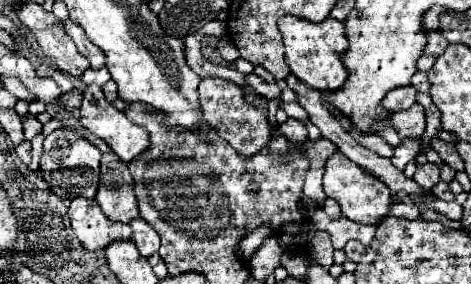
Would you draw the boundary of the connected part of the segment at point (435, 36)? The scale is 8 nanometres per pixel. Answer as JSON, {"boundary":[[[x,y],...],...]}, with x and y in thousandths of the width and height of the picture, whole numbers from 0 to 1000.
{"boundary":[[[932,109],[911,116],[911,123],[907,123],[907,137],[911,137],[911,158],[902,158],[898,194],[919,194],[919,201],[932,201],[932,194],[945,180],[945,165],[953,158],[953,151],[949,151],[949,144],[932,123]]]}

